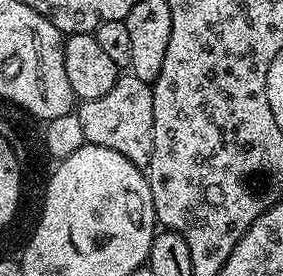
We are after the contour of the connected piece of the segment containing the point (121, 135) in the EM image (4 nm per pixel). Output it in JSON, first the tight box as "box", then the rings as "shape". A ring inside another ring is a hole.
{"box":[75,72,153,167],"shape":[[[131,72],[122,73],[117,79],[115,88],[111,88],[111,92],[99,96],[99,100],[81,102],[75,112],[79,116],[79,124],[83,124],[83,136],[88,145],[111,148],[127,156],[127,160],[131,160],[136,166],[148,167],[153,143],[153,88],[150,83],[139,80]]]}

